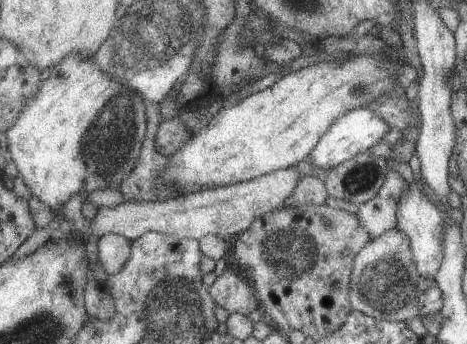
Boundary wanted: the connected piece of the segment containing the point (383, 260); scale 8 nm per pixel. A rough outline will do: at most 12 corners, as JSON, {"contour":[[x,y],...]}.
{"contour":[[397,228],[353,258],[352,309],[383,321],[420,316],[419,274]]}

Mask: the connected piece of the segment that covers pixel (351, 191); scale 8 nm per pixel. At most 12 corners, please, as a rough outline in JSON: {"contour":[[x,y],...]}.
{"contour":[[365,150],[322,176],[327,196],[359,205],[381,188],[387,159]]}

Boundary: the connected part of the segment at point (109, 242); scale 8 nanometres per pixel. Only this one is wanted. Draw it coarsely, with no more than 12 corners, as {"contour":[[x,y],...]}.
{"contour":[[115,234],[97,240],[97,259],[107,275],[129,258],[129,241]]}

